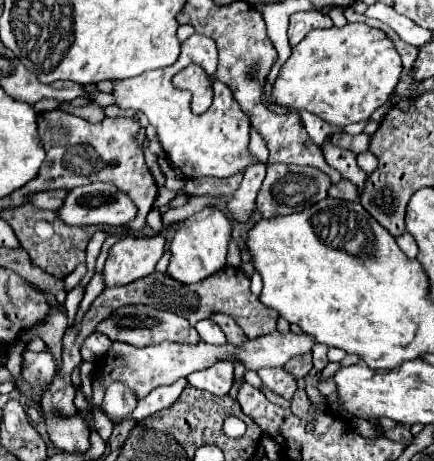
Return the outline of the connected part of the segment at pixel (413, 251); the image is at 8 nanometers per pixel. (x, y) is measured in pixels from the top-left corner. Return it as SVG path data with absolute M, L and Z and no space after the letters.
M404 232L400 238L396 238L396 242L398 242L400 250L402 250L402 252L404 252L408 258L414 258L414 256L418 254L418 246L416 246L416 242L414 242L412 234Z

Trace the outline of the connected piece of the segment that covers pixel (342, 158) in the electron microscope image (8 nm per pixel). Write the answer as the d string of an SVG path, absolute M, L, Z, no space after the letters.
M328 138L322 144L322 154L328 162L328 166L336 168L342 178L354 182L358 186L358 190L362 190L362 184L366 180L366 172L362 172L356 164L356 154L352 154L350 150L340 150L338 146L332 146L332 142L328 142Z

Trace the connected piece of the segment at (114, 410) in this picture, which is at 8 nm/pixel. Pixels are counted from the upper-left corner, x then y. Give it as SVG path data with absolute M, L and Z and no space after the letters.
M112 382L108 388L106 388L106 394L104 394L104 402L102 402L102 408L106 410L108 416L112 418L124 418L128 416L134 408L136 408L136 394L122 382Z

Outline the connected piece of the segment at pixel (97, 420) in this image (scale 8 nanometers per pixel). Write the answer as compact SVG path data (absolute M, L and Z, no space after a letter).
M94 407L94 424L100 436L105 441L108 441L109 437L112 434L114 425L107 418L107 416L98 409L98 407Z

